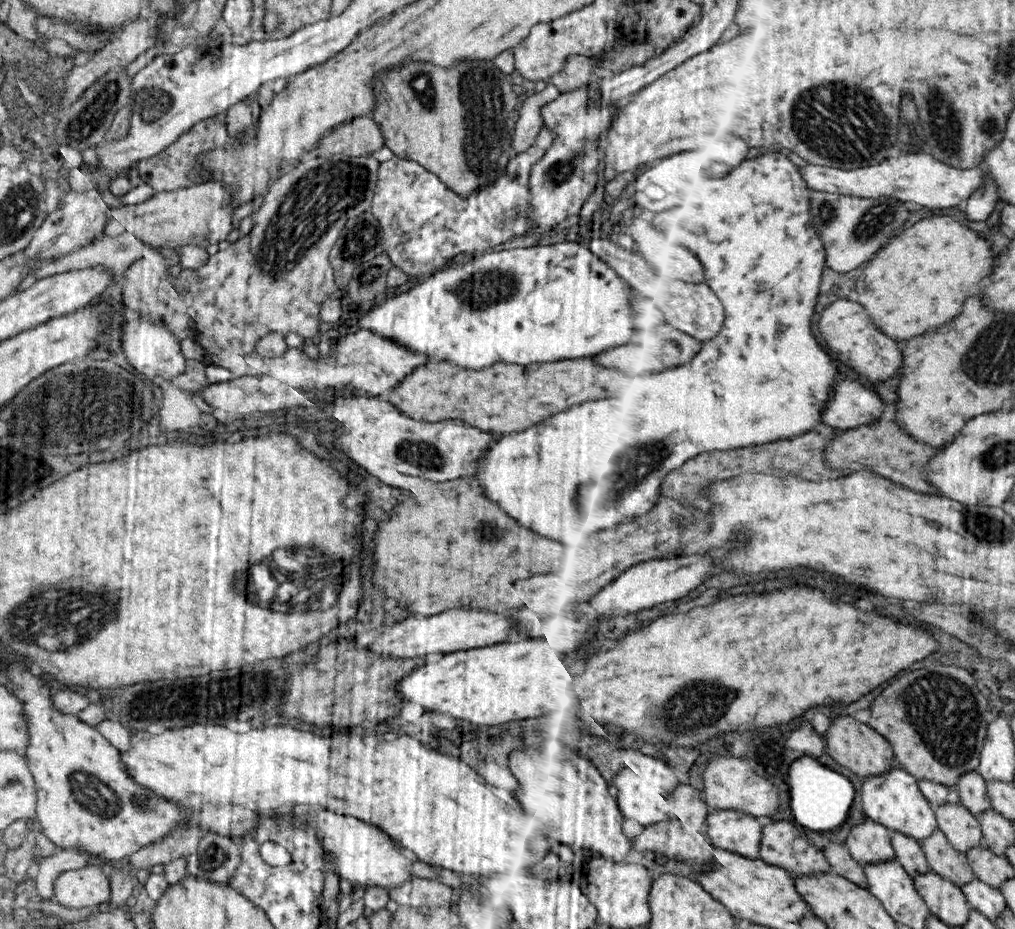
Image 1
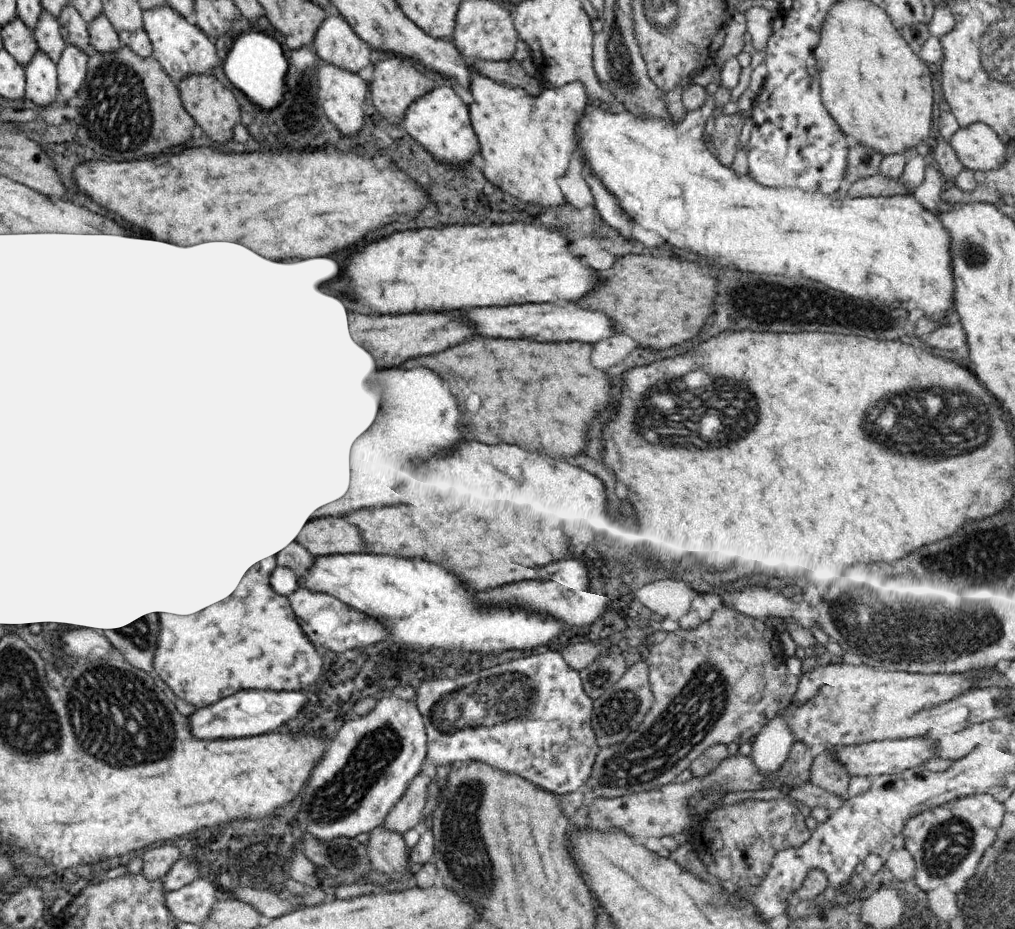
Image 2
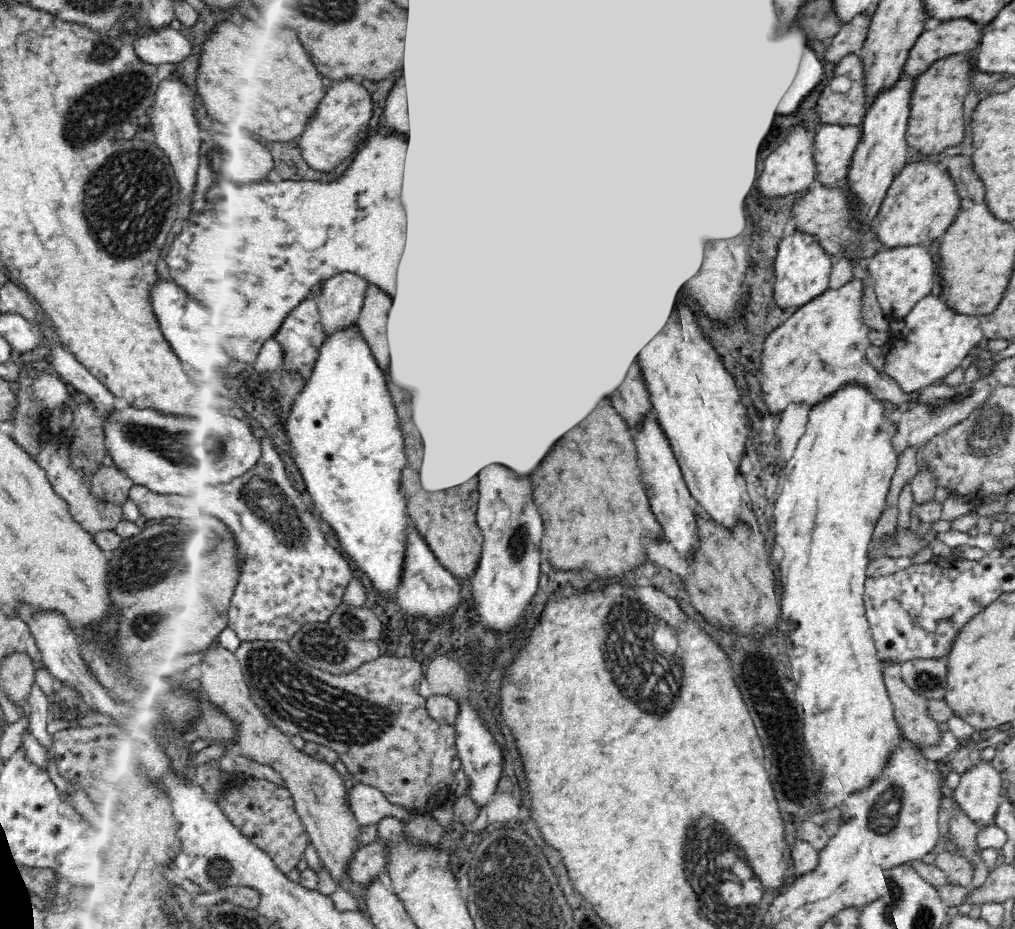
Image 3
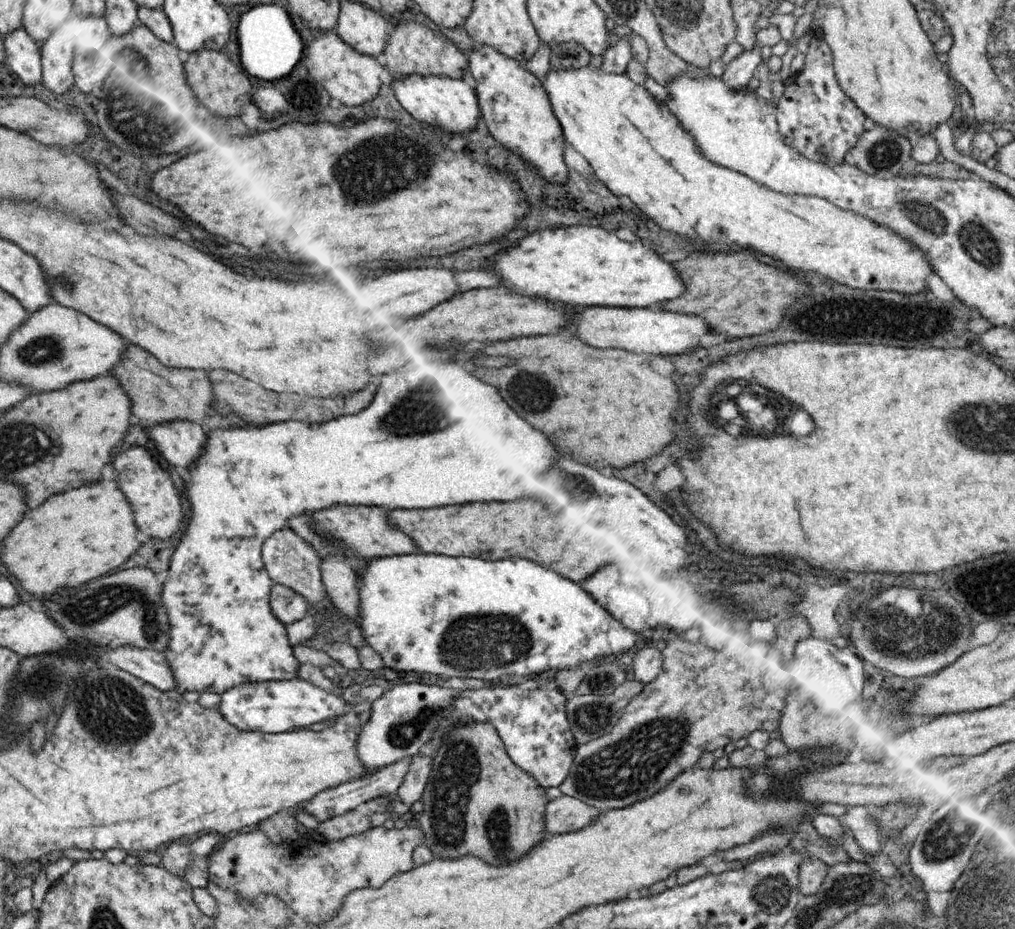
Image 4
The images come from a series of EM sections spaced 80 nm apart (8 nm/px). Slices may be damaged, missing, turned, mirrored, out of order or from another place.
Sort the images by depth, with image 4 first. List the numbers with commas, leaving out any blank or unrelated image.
4, 1, 3, 2

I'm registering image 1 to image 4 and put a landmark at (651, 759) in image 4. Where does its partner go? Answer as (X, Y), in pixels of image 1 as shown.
(296, 210)

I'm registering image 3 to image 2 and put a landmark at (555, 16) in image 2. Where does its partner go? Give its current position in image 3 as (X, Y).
(938, 340)

